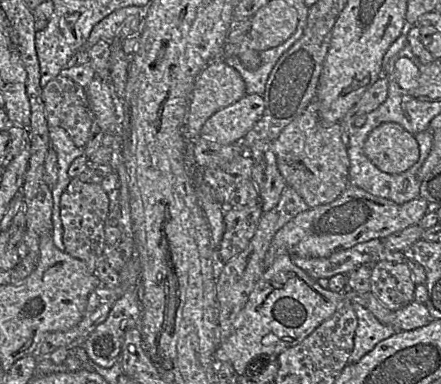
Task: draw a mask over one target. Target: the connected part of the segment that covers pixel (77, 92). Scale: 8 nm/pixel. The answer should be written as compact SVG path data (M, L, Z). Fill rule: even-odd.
M59 74L43 87L42 99L48 125L63 128L83 148L94 122L85 88Z

